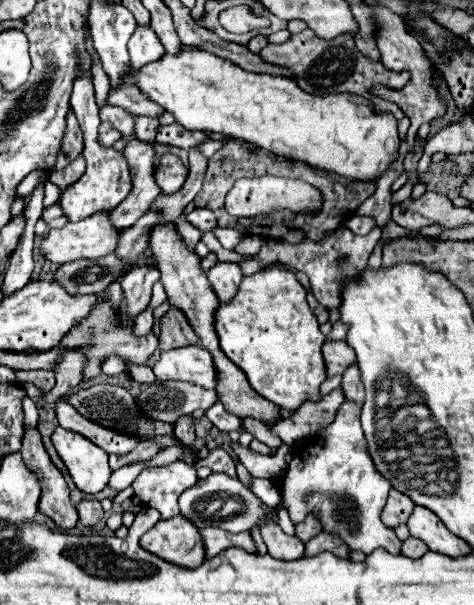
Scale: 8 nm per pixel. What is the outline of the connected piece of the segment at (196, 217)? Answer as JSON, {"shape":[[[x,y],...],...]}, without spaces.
{"shape":[[[196,208],[194,212],[188,214],[188,222],[192,226],[196,226],[200,232],[212,232],[218,226],[216,214],[208,208]]]}

